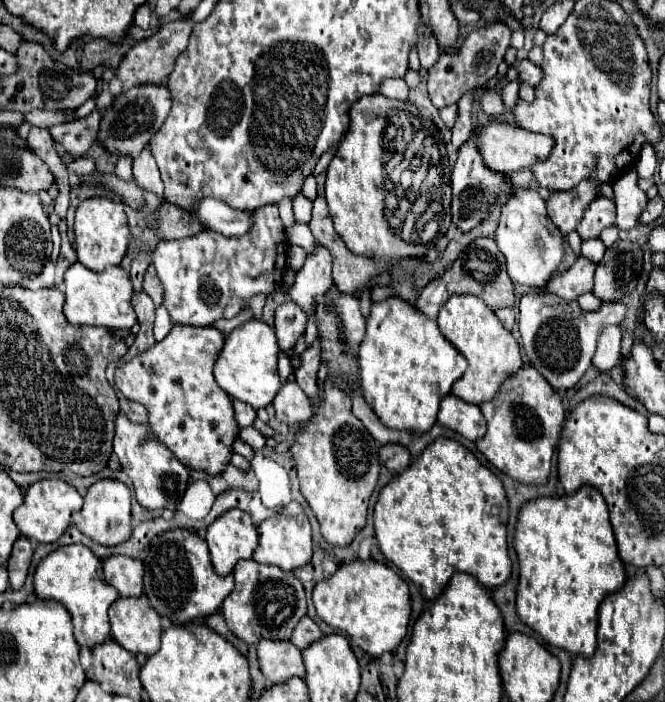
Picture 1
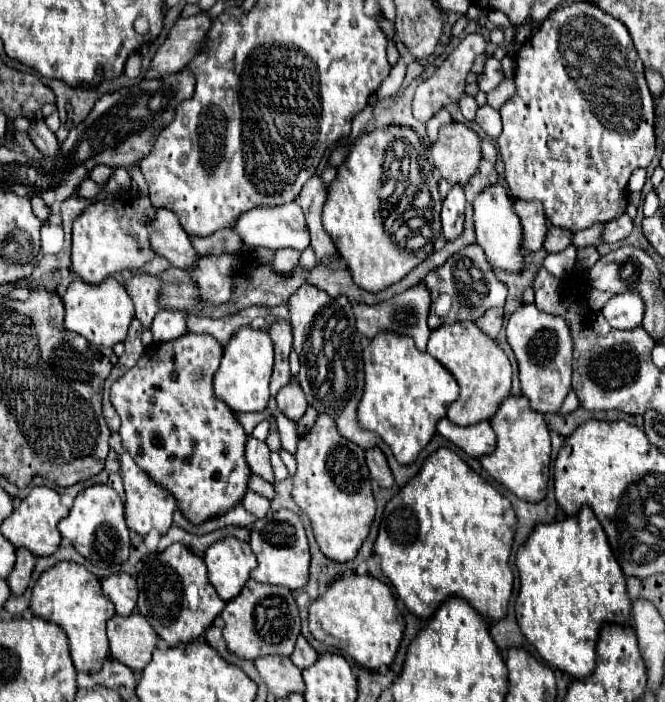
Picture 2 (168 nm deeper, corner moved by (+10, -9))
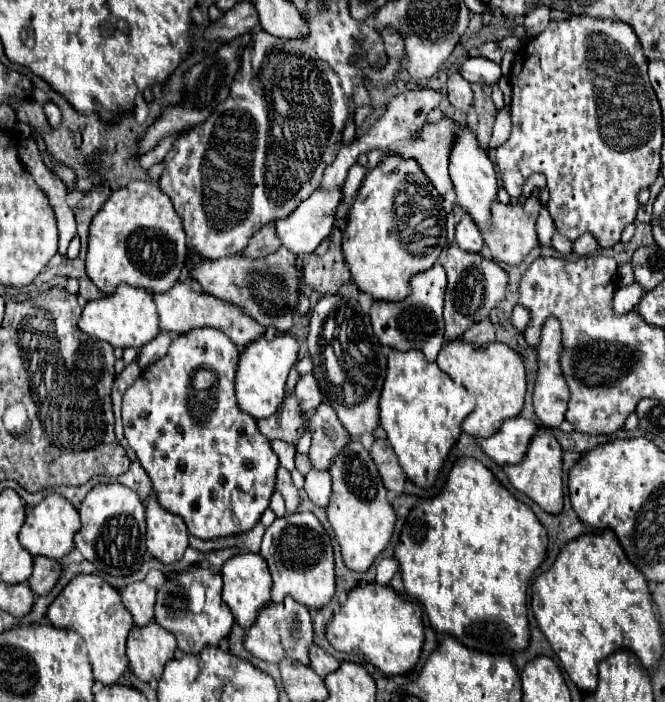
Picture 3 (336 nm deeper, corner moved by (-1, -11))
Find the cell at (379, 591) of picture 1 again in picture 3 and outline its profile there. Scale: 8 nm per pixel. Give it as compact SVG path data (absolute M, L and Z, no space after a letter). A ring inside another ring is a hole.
M366 584L348 592L348 602L330 620L326 628L326 638L330 644L348 654L356 654L382 670L386 676L398 676L410 672L420 660L424 644L422 612L410 600L398 596L390 586Z

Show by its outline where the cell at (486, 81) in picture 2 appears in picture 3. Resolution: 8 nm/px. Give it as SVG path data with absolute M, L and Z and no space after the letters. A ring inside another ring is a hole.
M468 58L462 62L462 66L458 66L458 72L462 74L464 80L472 82L484 82L484 84L496 84L498 78L502 76L500 66L492 60L486 58Z

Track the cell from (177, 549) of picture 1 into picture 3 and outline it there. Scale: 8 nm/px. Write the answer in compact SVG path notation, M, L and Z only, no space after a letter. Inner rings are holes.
M192 566L180 574L170 574L166 584L158 590L154 620L168 632L172 632L178 640L178 648L186 654L200 654L204 646L218 646L222 638L226 638L232 630L234 616L230 608L222 602L222 576L212 574L206 568Z

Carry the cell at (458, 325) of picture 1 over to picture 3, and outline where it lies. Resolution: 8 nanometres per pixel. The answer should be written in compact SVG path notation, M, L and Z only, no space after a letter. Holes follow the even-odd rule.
M462 340L446 342L438 354L438 366L454 382L460 382L476 398L474 412L462 422L462 430L472 438L486 438L496 434L496 428L508 418L520 414L526 394L526 372L520 356L502 342L490 342L486 346L466 344Z

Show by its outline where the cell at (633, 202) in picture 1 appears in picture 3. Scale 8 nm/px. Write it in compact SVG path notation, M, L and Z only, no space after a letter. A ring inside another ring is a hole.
M554 232L554 234L552 234L550 246L552 246L552 250L560 252L562 256L570 256L570 250L572 250L572 242L570 242L568 238L564 238L560 232Z

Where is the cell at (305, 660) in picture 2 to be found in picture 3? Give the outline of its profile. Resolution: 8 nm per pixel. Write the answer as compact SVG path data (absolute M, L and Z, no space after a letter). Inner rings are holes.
M312 646L312 648L310 648L310 668L312 668L318 676L328 676L328 674L334 672L338 666L340 666L340 662L338 662L332 654L324 652L320 646Z

